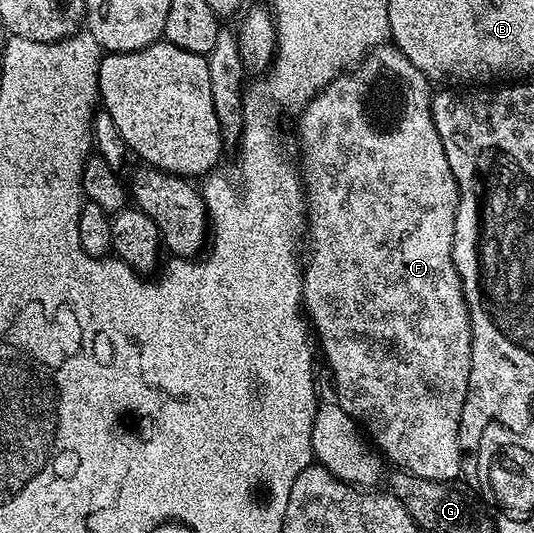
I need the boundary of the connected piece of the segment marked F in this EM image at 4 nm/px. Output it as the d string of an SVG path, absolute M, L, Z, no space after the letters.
M393 44L382 46L372 46L367 51L363 61L358 66L348 69L346 72L334 78L324 90L320 90L306 106L302 107L299 118L299 146L303 149L303 162L301 160L301 177L305 187L305 199L307 212L305 215L305 236L307 234L307 258L302 263L303 267L303 305L306 317L317 335L317 342L323 345L323 354L327 357L327 366L331 369L331 374L335 377L334 397L345 412L359 423L360 427L369 435L370 441L377 447L380 455L388 463L396 462L394 465L398 469L406 470L409 474L416 474L425 480L437 480L438 482L455 482L460 477L463 469L463 449L459 446L459 425L461 424L461 412L465 404L465 396L469 388L469 368L471 367L471 321L469 320L469 308L465 304L465 296L461 288L461 276L453 264L453 232L455 231L455 217L457 216L457 204L459 203L459 185L449 168L449 160L445 156L445 148L441 144L441 136L433 124L431 115L431 100L433 97L432 83L421 72L421 68L416 68Z

